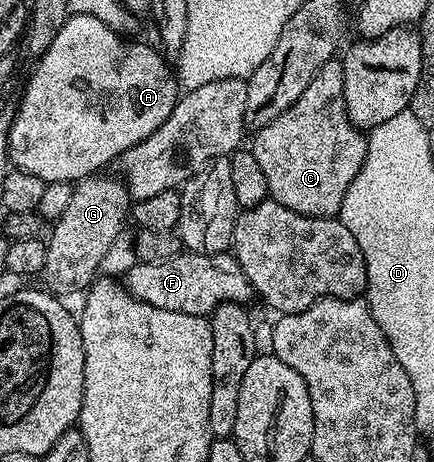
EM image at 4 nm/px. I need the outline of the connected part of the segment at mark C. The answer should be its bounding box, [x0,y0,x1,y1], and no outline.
[252,57,367,219]

